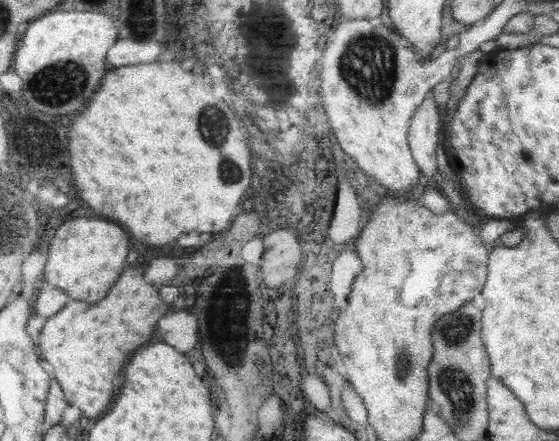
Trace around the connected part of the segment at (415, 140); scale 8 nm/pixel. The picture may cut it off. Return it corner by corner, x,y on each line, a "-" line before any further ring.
428,94
412,115
408,133
408,144
414,161
424,181
428,180
432,183
434,176
438,174
436,146
438,146
438,131
441,122
438,107
433,94

